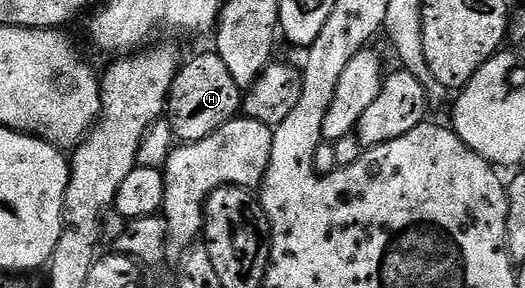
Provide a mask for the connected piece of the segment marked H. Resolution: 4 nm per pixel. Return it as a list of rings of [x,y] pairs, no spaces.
[[[218,53],[210,54],[199,55],[188,63],[186,60],[171,86],[167,100],[169,122],[174,138],[183,143],[196,143],[209,137],[209,133],[221,129],[221,125],[236,118],[241,111],[241,88],[233,79],[233,73],[229,73],[229,65],[221,61]]]

